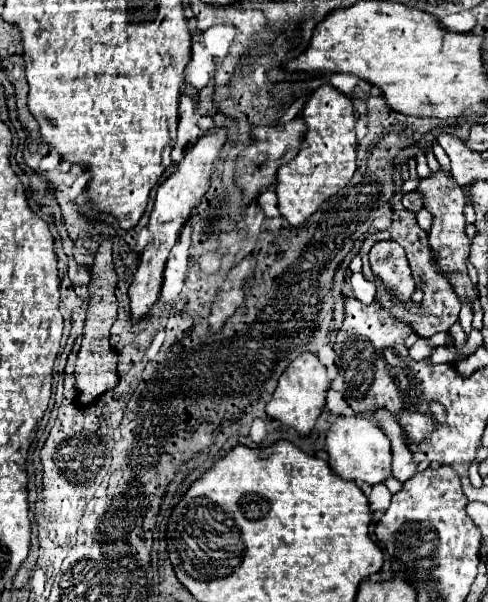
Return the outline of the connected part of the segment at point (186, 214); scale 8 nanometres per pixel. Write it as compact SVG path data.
M213 129L213 133L203 135L193 147L185 149L185 155L175 165L173 175L163 185L159 185L157 197L155 197L155 207L153 207L153 213L151 213L149 225L147 225L149 233L151 233L151 241L149 241L147 249L141 255L139 269L137 269L137 273L133 277L133 283L129 287L131 321L133 323L137 323L143 317L147 317L147 313L151 311L151 307L157 303L159 291L161 291L161 285L163 285L163 271L165 271L169 253L171 253L173 245L177 243L177 237L179 237L183 225L191 217L191 211L195 207L199 207L203 195L209 191L213 163L219 157L219 151L221 151L221 147L223 147L225 141L227 141L227 131L225 129Z

